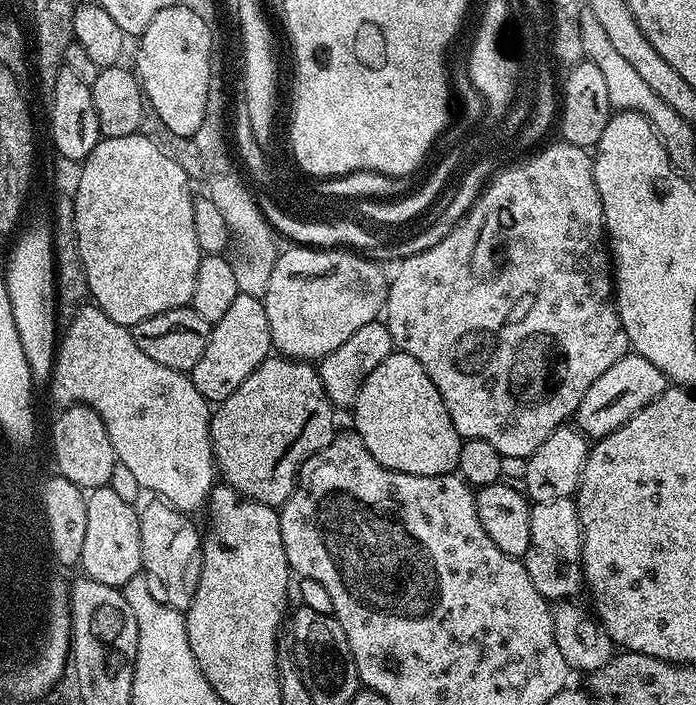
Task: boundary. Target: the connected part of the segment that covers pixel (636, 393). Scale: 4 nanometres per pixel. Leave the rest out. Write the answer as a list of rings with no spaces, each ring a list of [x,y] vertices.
[[[629,354],[618,358],[598,382],[586,390],[582,402],[576,410],[574,424],[579,431],[589,438],[599,438],[618,430],[618,426],[625,424],[638,410],[642,410],[653,400],[664,393],[669,387],[670,381],[654,362],[646,362],[646,358],[635,354]]]

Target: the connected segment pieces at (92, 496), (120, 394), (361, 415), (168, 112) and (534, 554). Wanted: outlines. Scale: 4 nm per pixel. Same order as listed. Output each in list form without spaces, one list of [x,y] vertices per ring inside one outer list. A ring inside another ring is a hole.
[[[107,486],[87,493],[86,538],[82,545],[79,567],[83,575],[106,586],[123,589],[130,578],[141,575],[142,545],[139,537],[139,518],[133,505],[122,502]]]
[[[88,302],[83,306],[77,307],[75,316],[71,317],[67,324],[68,329],[65,332],[63,329],[62,335],[59,337],[56,362],[52,365],[50,389],[52,388],[53,398],[60,403],[60,406],[87,404],[88,407],[96,411],[106,426],[106,434],[110,434],[110,446],[114,446],[114,454],[118,463],[126,466],[134,473],[134,478],[138,478],[141,489],[148,491],[149,488],[153,497],[167,501],[180,513],[193,514],[192,512],[198,511],[200,507],[204,508],[218,480],[216,460],[212,457],[209,401],[205,400],[202,394],[198,394],[194,382],[185,373],[178,370],[170,370],[170,366],[162,366],[162,362],[154,362],[154,358],[146,358],[146,354],[142,354],[142,350],[138,350],[138,342],[134,342],[131,331],[125,325],[114,322],[114,318],[107,316],[101,308],[96,307],[95,303]]]
[[[393,350],[386,362],[374,369],[358,390],[355,412],[354,430],[382,466],[419,476],[447,476],[457,471],[462,438],[454,430],[450,410],[446,410],[438,386],[430,382],[422,362],[410,353]]]
[[[177,6],[162,10],[157,14],[154,22],[146,26],[146,30],[138,38],[140,49],[136,52],[134,71],[140,78],[140,86],[144,90],[144,99],[147,107],[153,108],[162,118],[166,127],[173,131],[175,136],[185,136],[191,128],[199,129],[206,114],[207,92],[214,83],[212,76],[212,32],[208,24],[199,16],[195,7]]]
[[[571,499],[558,502],[542,502],[531,505],[530,514],[530,546],[522,558],[526,571],[530,574],[530,582],[549,602],[571,601],[582,592],[582,569],[580,566],[580,547],[584,541],[584,533],[580,530],[580,520],[576,516],[576,506]]]

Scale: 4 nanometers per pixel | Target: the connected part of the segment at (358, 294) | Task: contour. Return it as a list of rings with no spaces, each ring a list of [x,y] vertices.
[[[288,246],[273,262],[269,286],[262,297],[266,318],[270,322],[272,347],[279,355],[293,360],[319,362],[350,338],[362,326],[377,319],[388,303],[389,277],[384,277],[375,259],[352,250],[329,250],[320,247]]]

